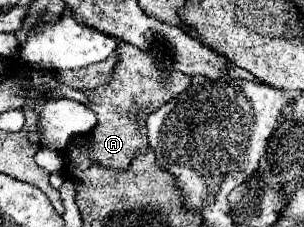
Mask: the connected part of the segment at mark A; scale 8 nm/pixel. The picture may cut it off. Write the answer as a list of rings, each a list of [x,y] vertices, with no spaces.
[[[118,41],[118,63],[114,65],[114,71],[110,75],[110,83],[104,83],[102,87],[94,87],[94,91],[82,91],[88,97],[86,107],[90,107],[98,123],[86,137],[72,137],[70,145],[86,145],[86,153],[94,163],[100,163],[104,167],[124,171],[128,169],[134,155],[138,155],[140,149],[148,147],[146,139],[146,119],[150,113],[154,113],[158,107],[168,103],[170,99],[178,97],[188,85],[190,75],[182,75],[180,71],[174,71],[174,59],[172,53],[162,45],[162,41],[154,43],[154,47],[142,51],[138,47],[130,47],[130,43]]]

